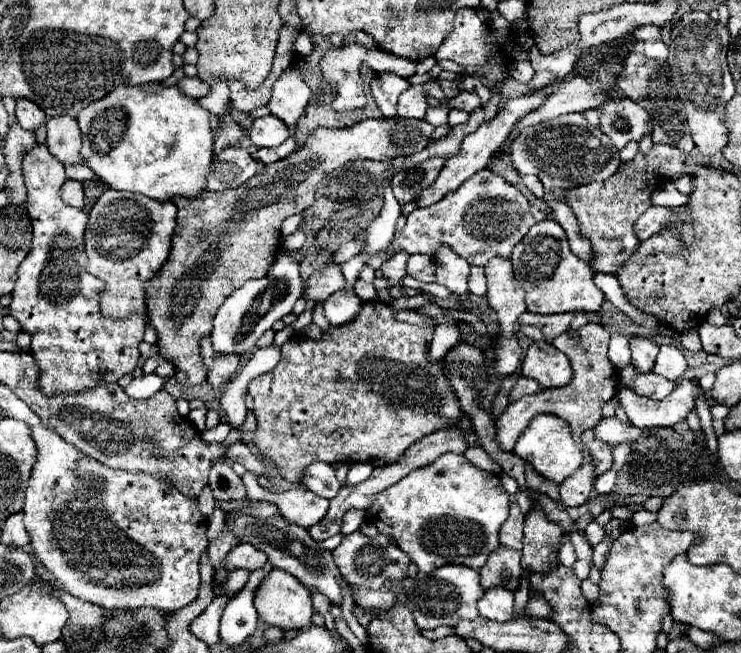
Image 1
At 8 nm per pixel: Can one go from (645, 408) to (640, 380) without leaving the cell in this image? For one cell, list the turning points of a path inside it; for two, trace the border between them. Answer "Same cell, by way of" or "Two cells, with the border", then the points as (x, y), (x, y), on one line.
Two cells, with the border (631, 388), (631, 391), (634, 391), (641, 397), (661, 400), (665, 399), (667, 395), (670, 395), (675, 390), (677, 383)

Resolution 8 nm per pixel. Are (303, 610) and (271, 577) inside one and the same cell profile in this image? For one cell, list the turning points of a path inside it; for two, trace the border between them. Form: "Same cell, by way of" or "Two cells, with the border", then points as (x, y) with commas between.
Same cell, by way of (280, 599)

